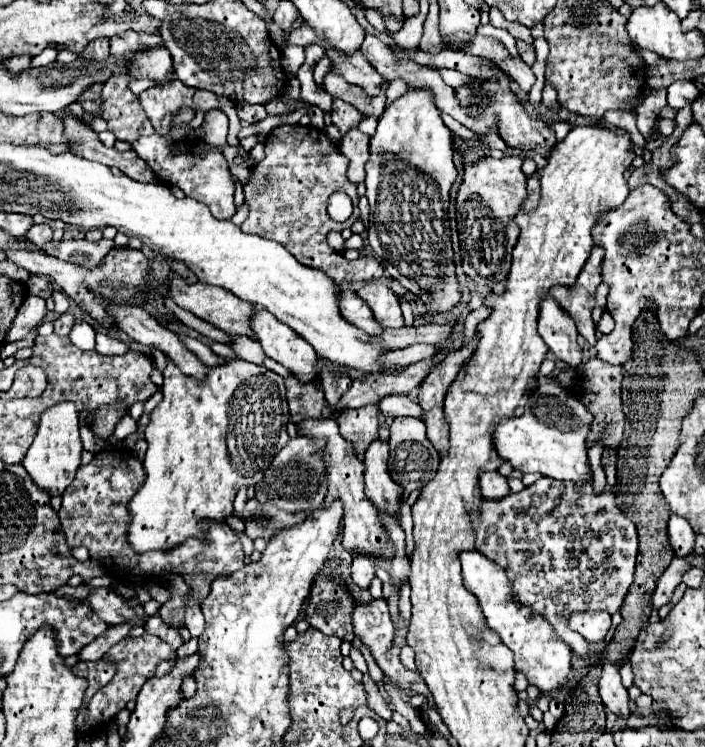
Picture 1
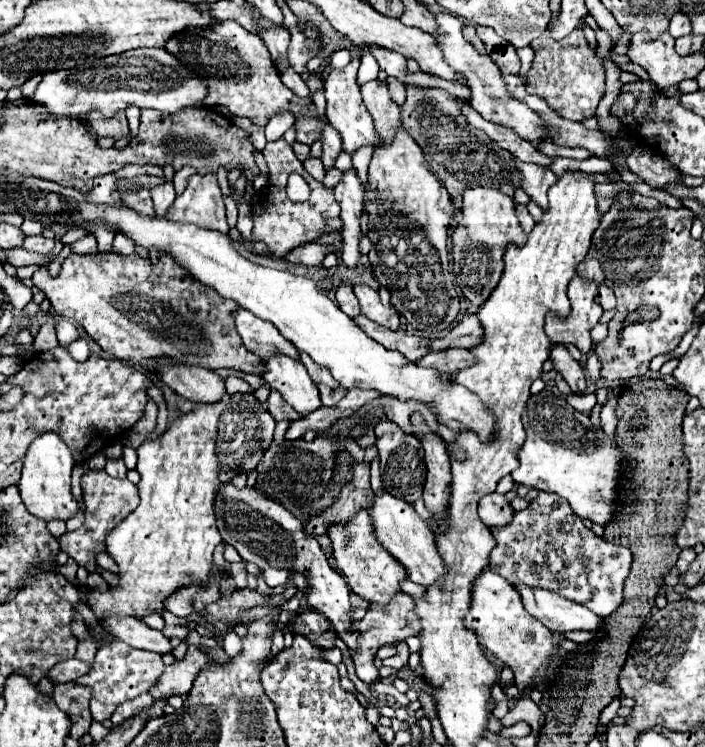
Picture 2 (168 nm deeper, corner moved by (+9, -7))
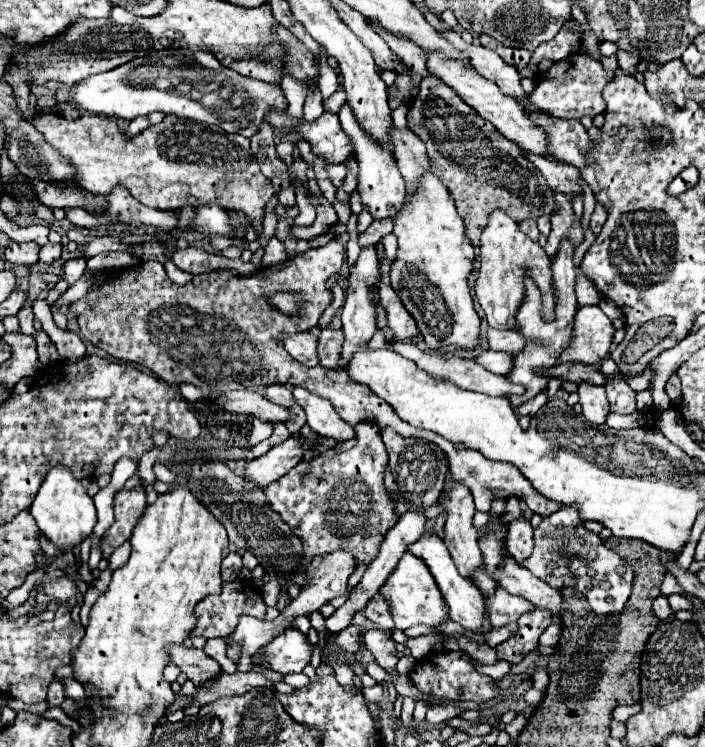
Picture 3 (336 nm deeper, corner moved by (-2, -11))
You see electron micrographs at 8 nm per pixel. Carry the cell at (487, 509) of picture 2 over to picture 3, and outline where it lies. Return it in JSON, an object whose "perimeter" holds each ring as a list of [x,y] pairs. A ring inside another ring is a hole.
{"perimeter":[[[520,516],[516,520],[512,520],[508,524],[508,536],[506,536],[506,550],[508,554],[518,562],[528,558],[528,554],[532,554],[532,526],[530,522]]]}

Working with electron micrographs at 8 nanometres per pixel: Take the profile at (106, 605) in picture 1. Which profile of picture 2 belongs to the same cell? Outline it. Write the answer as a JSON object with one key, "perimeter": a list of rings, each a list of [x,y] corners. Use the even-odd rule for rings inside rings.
{"perimeter":[[[115,618],[115,620],[105,620],[103,626],[121,642],[139,648],[139,650],[147,650],[147,652],[157,652],[157,654],[169,654],[173,652],[173,646],[169,642],[169,638],[165,638],[159,630],[149,628],[145,622],[137,620],[137,618]]]}

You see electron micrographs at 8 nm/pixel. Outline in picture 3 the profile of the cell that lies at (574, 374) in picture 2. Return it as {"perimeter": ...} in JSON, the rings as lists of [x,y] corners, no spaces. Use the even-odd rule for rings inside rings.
{"perimeter":[[[582,382],[578,384],[578,394],[580,394],[580,404],[582,404],[582,414],[592,424],[602,424],[606,420],[606,414],[610,412],[604,386]]]}

